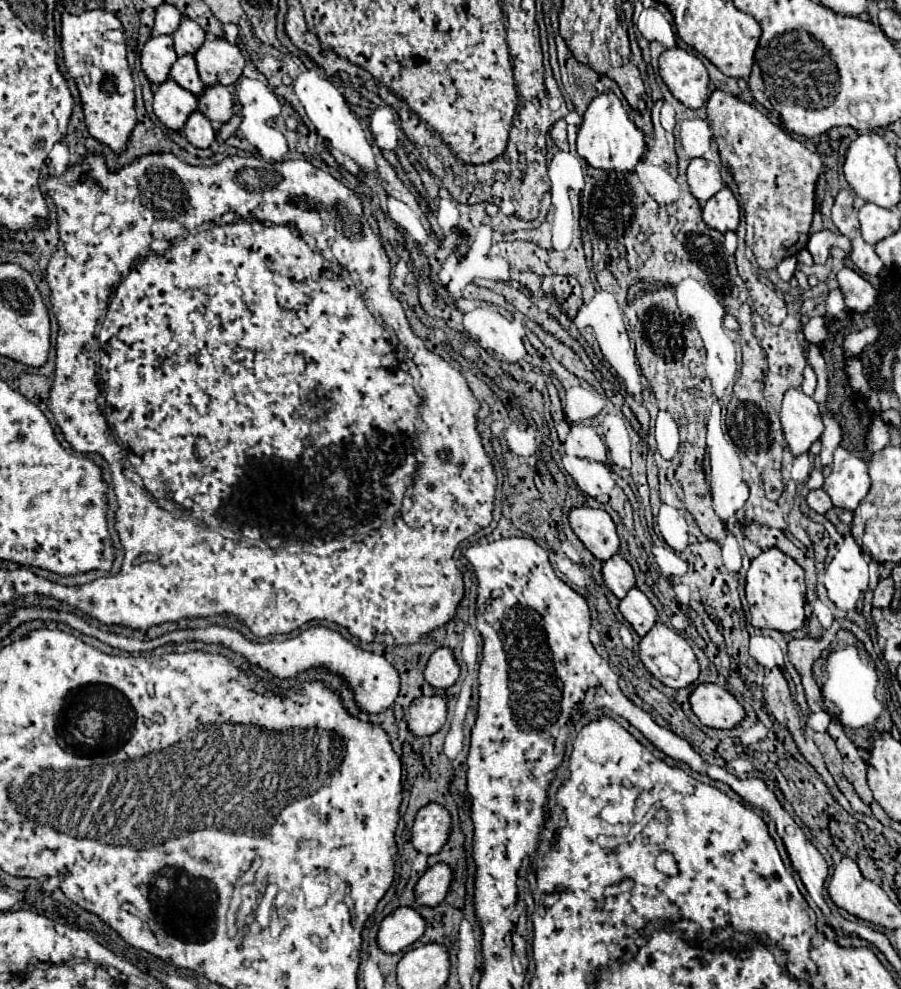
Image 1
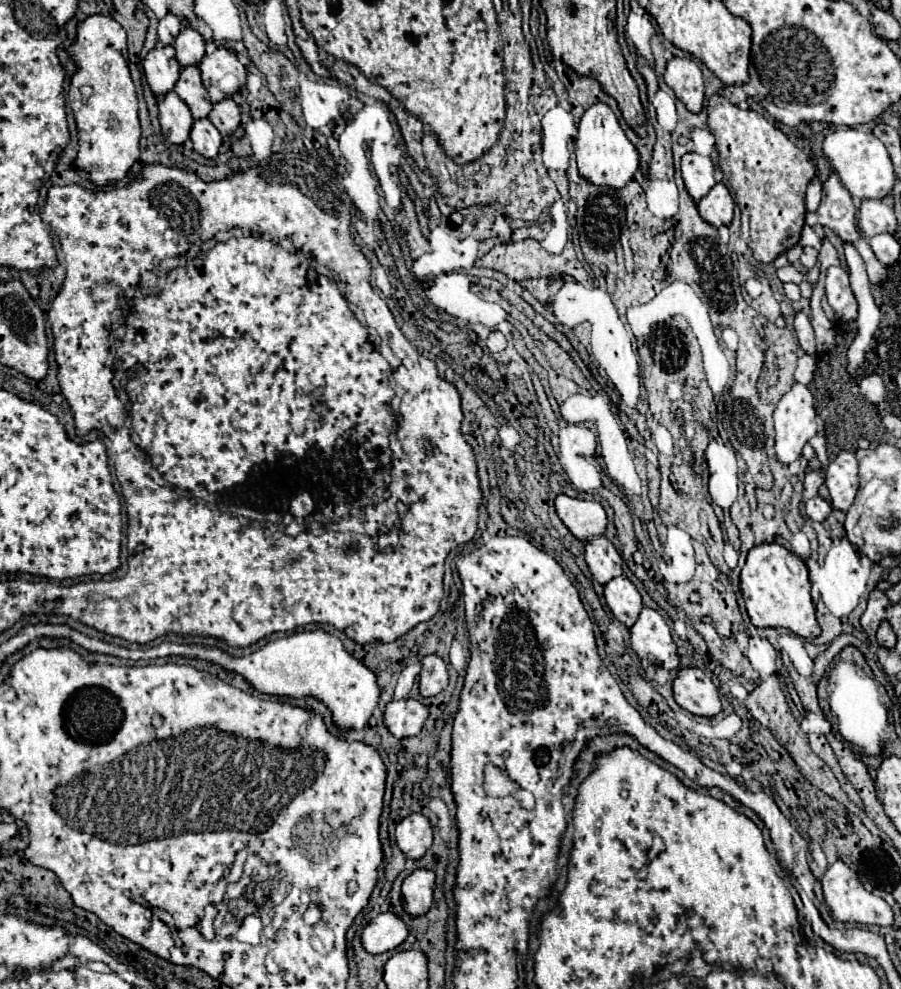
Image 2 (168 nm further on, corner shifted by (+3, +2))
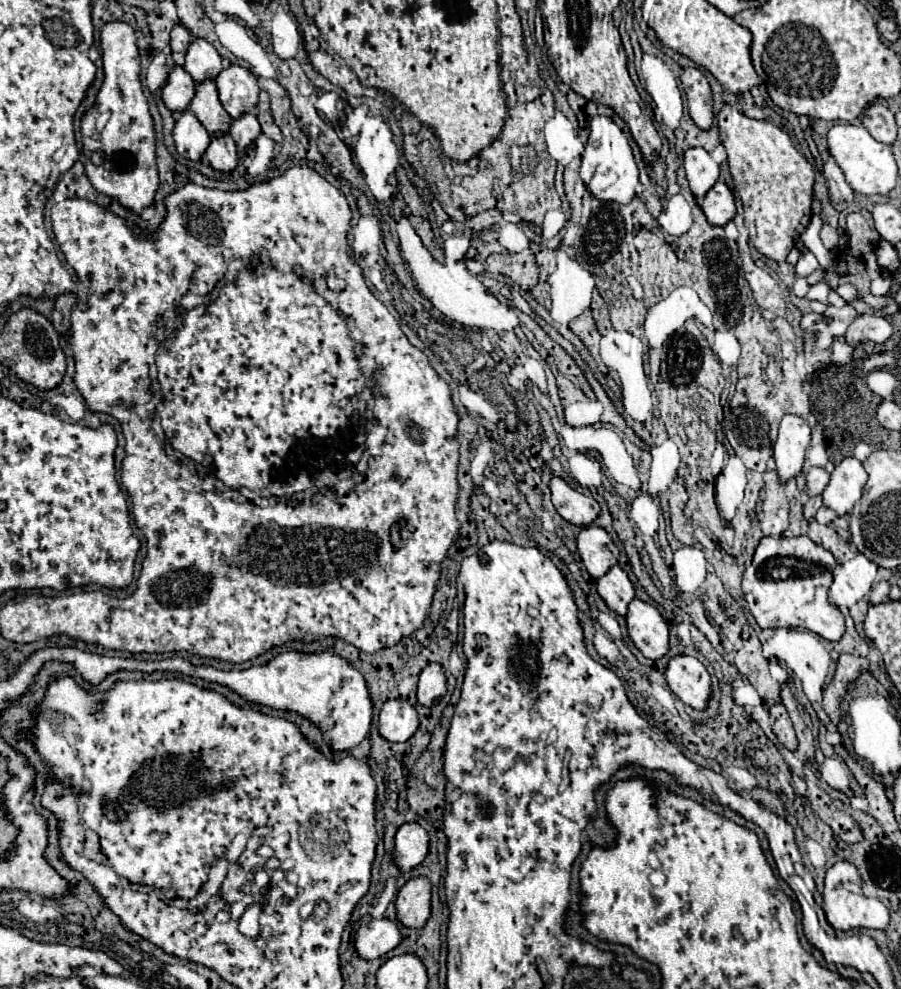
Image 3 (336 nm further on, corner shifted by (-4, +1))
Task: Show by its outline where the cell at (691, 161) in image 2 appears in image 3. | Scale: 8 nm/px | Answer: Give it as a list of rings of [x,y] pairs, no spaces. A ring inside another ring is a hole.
[[[689,148],[683,154],[683,166],[687,172],[687,182],[697,200],[703,200],[707,190],[719,178],[719,164],[703,148]]]

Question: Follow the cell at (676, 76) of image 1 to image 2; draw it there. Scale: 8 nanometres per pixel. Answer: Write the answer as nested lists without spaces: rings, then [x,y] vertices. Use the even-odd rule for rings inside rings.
[[[672,57],[664,71],[666,85],[676,93],[676,97],[688,107],[688,111],[698,113],[704,105],[704,79],[702,71],[692,59]]]

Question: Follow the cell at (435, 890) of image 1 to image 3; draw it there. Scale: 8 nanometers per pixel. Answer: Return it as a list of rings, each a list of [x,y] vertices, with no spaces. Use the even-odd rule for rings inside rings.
[[[411,878],[397,894],[397,918],[407,928],[423,928],[431,912],[431,884],[427,878]]]

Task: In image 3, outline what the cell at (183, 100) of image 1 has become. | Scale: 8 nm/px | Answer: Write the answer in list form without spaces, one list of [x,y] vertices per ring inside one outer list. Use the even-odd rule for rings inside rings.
[[[185,110],[177,116],[173,138],[175,138],[177,152],[189,160],[201,160],[201,156],[205,154],[205,150],[211,144],[209,132],[205,132],[205,128],[201,128],[201,122],[189,110]]]

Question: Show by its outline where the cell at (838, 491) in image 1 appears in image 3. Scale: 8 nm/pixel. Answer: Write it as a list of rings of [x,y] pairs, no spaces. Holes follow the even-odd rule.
[[[843,458],[843,462],[831,472],[831,480],[823,490],[823,504],[835,510],[839,516],[849,514],[855,502],[861,498],[865,480],[865,468],[857,458]]]

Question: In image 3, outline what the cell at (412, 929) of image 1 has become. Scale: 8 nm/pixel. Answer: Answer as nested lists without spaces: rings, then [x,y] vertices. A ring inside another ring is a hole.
[[[387,918],[371,920],[359,926],[355,934],[355,950],[365,960],[375,960],[393,950],[401,942],[401,932],[395,922]]]

